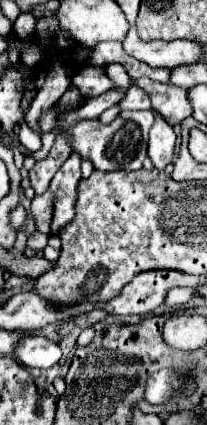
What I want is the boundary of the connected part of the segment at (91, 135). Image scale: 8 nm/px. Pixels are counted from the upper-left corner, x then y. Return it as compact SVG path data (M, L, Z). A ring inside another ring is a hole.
M136 110L136 112L122 112L114 122L108 126L96 124L96 120L80 122L66 132L74 140L74 150L80 152L82 158L90 158L96 170L140 170L146 158L146 144L148 144L148 130L154 124L152 110Z

